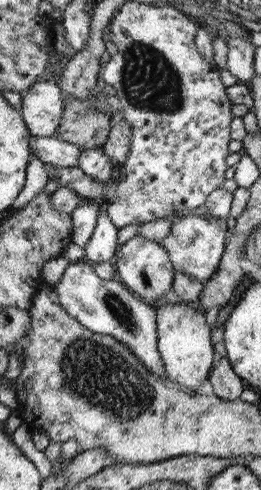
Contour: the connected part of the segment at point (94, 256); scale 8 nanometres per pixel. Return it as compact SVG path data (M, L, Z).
M101 212L94 224L94 230L86 242L82 261L90 264L111 261L118 248L117 231L105 212Z

